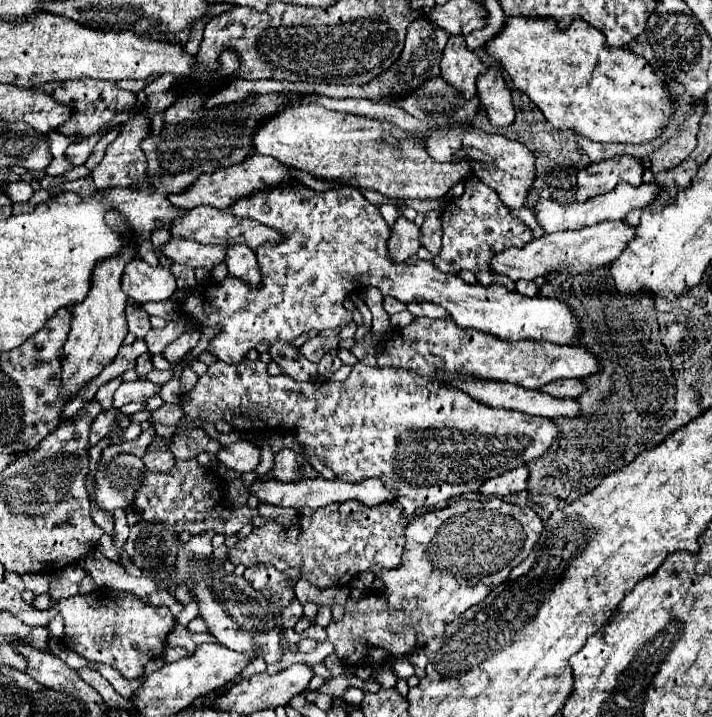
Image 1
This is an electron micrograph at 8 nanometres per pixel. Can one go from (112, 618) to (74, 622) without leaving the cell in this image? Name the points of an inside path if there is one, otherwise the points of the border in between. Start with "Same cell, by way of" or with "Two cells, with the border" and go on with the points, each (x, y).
Same cell, by way of (93, 618)

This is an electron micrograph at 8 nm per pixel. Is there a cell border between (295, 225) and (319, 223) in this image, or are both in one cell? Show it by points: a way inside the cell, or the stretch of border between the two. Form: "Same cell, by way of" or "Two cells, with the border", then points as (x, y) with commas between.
Same cell, by way of (296, 219), (308, 232)

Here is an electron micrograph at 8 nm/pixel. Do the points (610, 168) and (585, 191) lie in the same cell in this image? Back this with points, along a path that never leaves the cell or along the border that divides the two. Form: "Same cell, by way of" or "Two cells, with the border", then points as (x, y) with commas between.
Same cell, by way of (599, 181)

